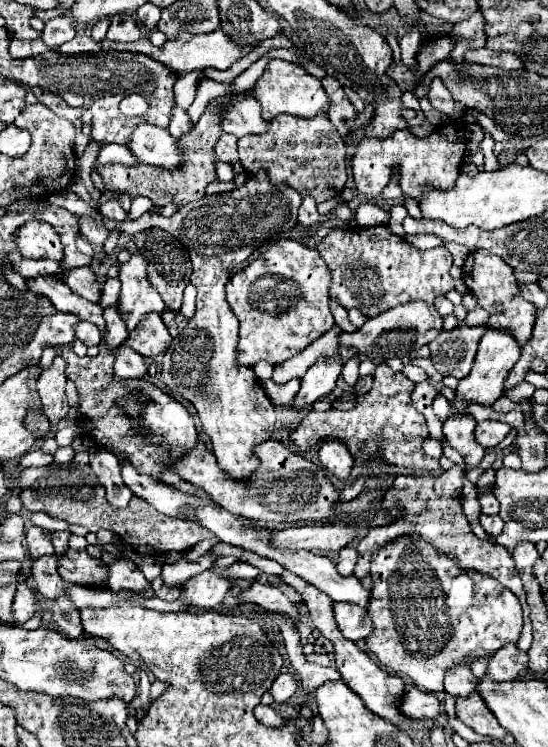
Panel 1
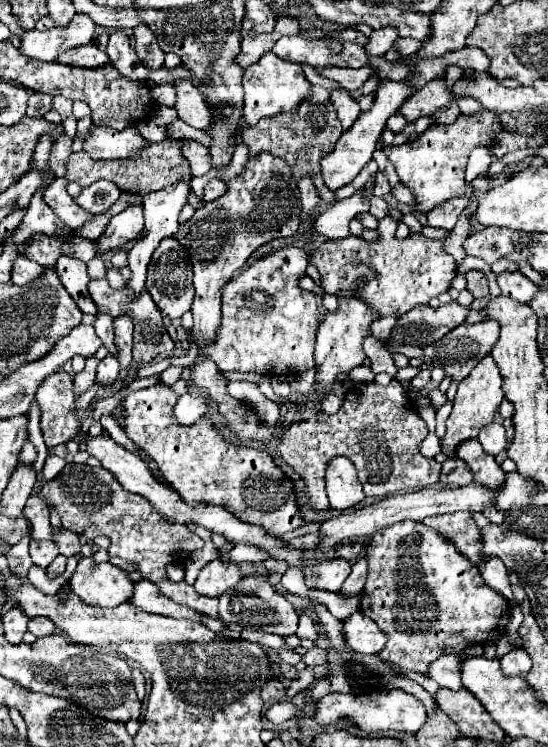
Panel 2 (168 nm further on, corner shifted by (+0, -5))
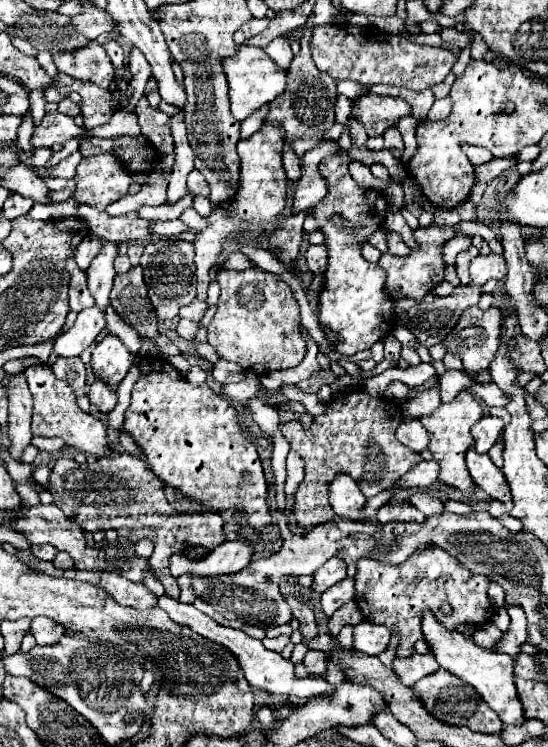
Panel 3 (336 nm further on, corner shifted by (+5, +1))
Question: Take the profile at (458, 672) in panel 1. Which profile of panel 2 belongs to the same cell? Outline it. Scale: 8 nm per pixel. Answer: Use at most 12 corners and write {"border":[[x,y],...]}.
{"border":[[482,646],[444,654],[428,668],[442,688],[462,690],[460,662],[468,654],[480,656]]}

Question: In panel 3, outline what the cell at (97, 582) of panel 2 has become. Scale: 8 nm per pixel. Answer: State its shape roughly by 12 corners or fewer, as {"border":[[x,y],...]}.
{"border":[[101,572],[101,588],[121,606],[157,606],[157,596],[117,572]]}

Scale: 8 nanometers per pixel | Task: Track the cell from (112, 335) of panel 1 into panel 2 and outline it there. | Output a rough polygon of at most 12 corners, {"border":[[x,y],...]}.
{"border":[[106,354],[98,364],[96,380],[112,384],[120,364],[116,356]]}

